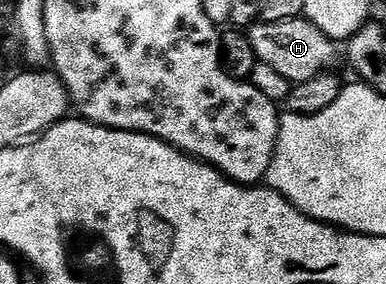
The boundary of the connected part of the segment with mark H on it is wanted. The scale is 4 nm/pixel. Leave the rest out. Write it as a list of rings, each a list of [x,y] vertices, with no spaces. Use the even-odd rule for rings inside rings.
[[[304,17],[290,19],[286,23],[257,23],[247,30],[250,43],[256,52],[256,60],[266,67],[274,67],[278,75],[290,82],[314,79],[314,75],[331,70],[336,61],[337,42],[332,41],[314,23]]]

